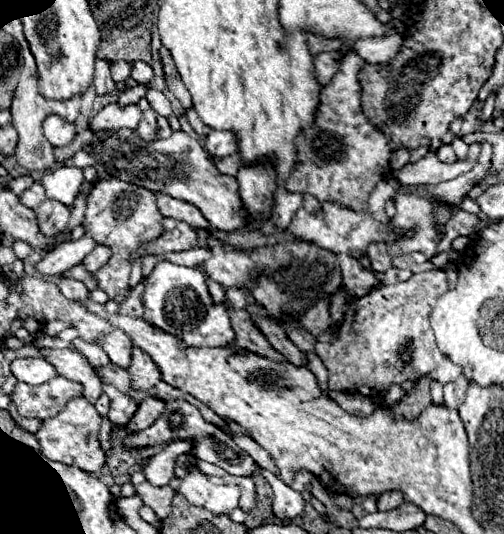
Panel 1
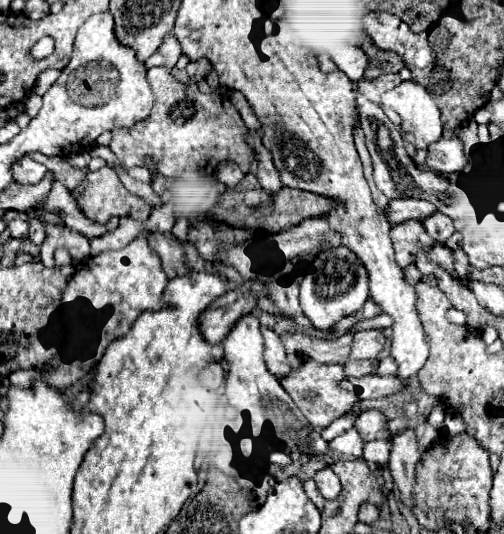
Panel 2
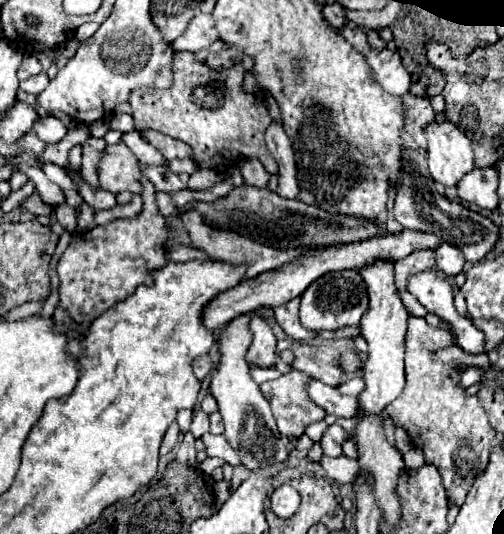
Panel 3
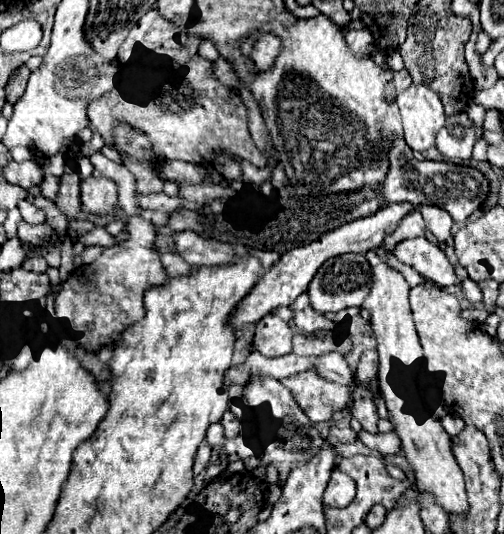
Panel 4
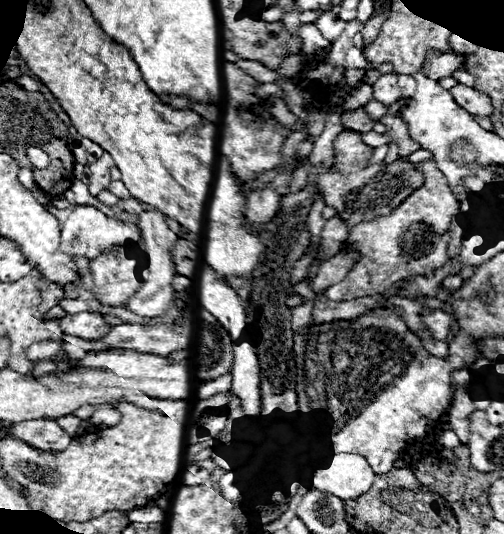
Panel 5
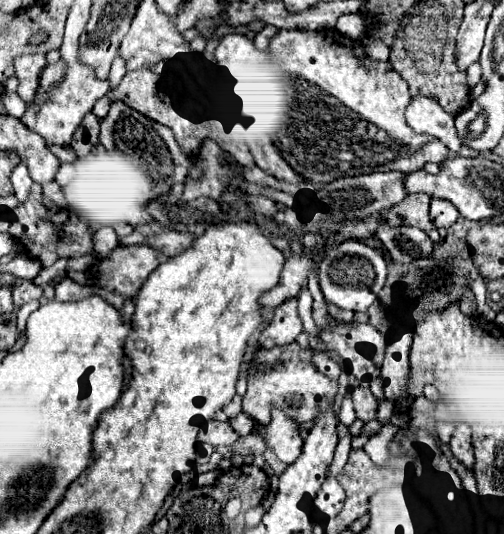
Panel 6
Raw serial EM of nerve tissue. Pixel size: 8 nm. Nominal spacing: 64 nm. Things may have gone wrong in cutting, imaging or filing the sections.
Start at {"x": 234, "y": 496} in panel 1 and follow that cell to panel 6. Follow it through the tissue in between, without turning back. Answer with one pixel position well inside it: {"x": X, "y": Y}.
{"x": 424, "y": 116}

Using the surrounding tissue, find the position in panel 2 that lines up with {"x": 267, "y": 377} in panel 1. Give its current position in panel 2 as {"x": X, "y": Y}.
{"x": 299, "y": 166}

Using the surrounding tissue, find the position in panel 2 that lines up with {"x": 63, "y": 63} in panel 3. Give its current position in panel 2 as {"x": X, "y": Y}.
{"x": 32, "y": 109}

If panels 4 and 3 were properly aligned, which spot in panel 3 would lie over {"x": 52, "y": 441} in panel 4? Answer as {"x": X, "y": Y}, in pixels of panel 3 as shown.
{"x": 29, "y": 391}

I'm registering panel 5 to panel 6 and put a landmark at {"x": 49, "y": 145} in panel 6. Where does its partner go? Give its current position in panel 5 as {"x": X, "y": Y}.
{"x": 408, "y": 105}

